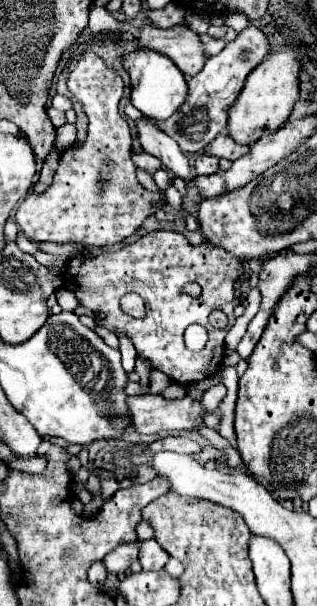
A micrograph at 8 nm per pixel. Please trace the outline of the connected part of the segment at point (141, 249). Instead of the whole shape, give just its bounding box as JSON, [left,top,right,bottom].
[65,231,245,385]

